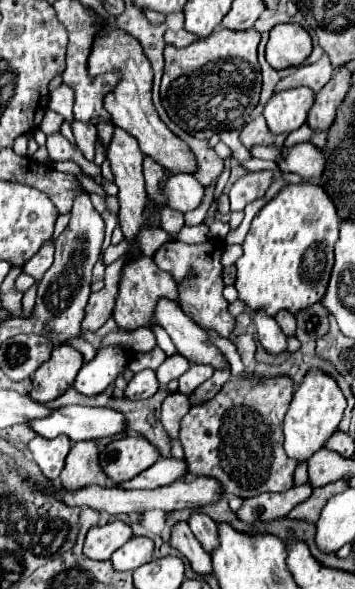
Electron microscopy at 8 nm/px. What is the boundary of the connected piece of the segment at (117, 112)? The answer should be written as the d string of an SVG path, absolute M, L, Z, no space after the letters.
M107 26L107 34L103 34L103 38L95 38L95 46L93 46L91 58L89 58L89 74L91 76L105 74L111 70L119 70L123 74L123 80L117 84L117 88L105 96L105 110L111 114L113 124L127 130L137 140L141 152L145 156L151 156L157 164L161 164L167 174L179 174L179 172L195 174L197 172L195 154L181 138L177 138L161 122L161 118L155 112L155 106L151 102L153 70L151 70L147 56L143 54L143 48L139 46L139 42L133 36L127 36L123 30L115 28L115 26L113 28Z

